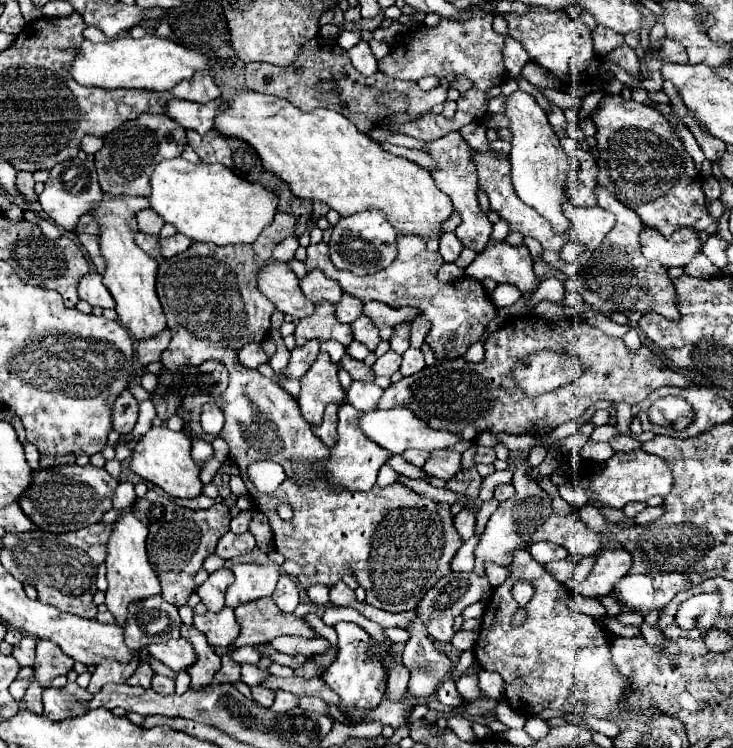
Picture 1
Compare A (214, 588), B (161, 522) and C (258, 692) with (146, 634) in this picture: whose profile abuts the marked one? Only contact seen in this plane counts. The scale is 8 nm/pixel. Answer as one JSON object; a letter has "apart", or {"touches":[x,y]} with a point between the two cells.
{"A":"apart","B":{"touches":[167,601]},"C":"apart"}

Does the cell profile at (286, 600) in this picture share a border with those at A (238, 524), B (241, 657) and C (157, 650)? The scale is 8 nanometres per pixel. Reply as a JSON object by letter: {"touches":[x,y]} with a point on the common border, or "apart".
{"A":"apart","B":"apart","C":"apart"}

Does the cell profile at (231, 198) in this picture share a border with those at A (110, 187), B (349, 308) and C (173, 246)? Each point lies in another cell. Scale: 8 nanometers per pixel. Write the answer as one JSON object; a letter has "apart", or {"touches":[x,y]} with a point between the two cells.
{"A":{"touches":[153,171]},"B":"apart","C":{"touches":[186,235]}}

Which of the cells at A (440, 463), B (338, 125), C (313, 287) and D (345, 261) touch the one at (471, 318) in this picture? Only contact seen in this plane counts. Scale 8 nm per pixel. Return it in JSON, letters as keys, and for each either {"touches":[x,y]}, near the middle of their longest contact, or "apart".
{"A":"apart","B":{"touches":[412,234]},"C":{"touches":[329,278]},"D":{"touches":[366,274]}}

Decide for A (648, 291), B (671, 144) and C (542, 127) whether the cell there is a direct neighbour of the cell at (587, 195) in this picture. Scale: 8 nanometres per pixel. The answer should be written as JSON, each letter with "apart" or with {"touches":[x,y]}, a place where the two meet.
{"A":{"touches":[595,195]},"B":{"touches":[597,173]},"C":{"touches":[570,160]}}

